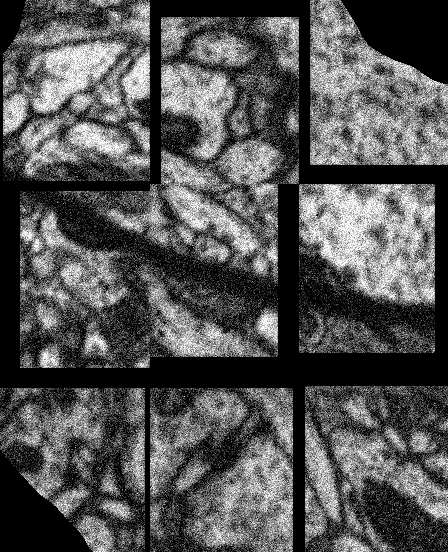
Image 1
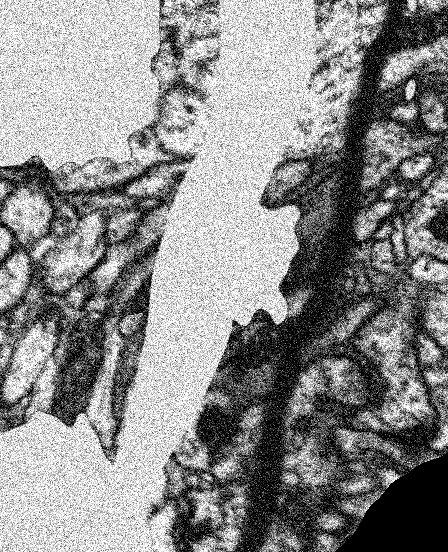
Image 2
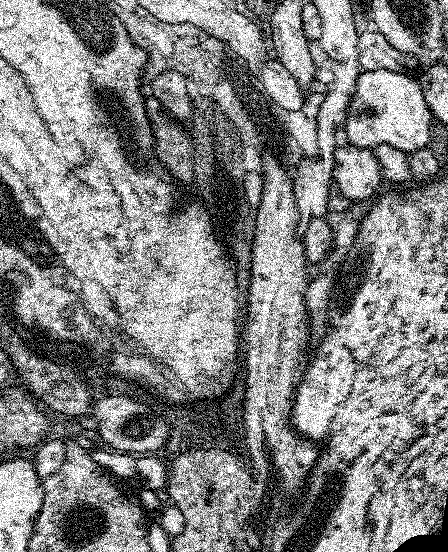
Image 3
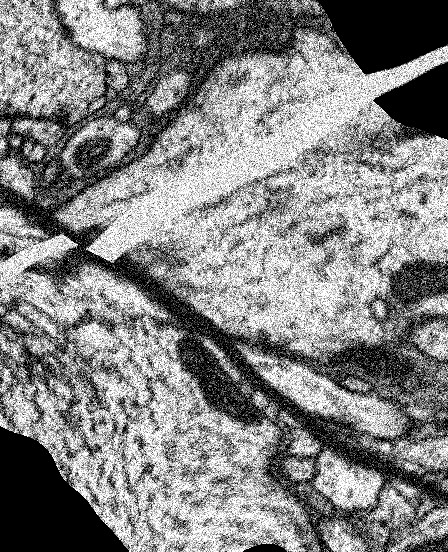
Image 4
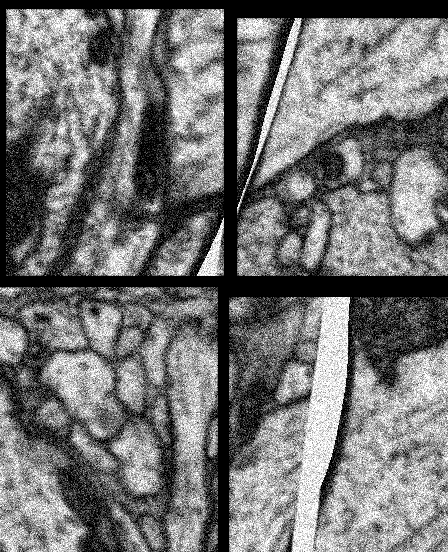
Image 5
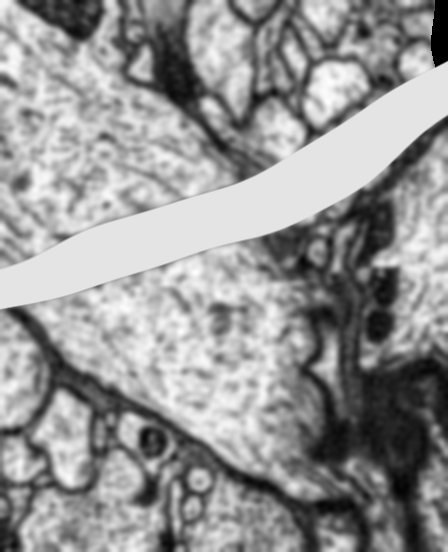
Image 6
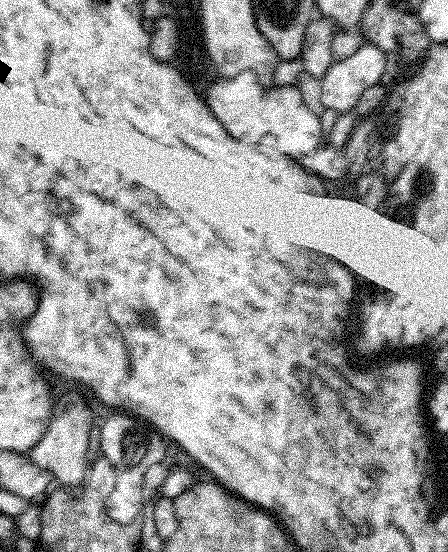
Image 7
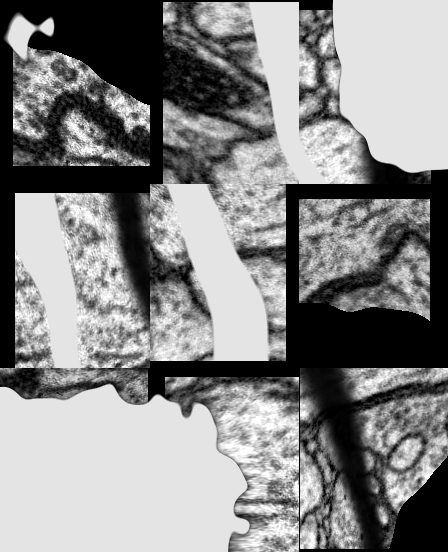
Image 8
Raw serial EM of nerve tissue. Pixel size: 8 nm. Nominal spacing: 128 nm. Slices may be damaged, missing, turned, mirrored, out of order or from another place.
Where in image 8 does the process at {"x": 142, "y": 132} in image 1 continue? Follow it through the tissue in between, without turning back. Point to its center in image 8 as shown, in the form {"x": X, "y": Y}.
{"x": 231, "y": 14}

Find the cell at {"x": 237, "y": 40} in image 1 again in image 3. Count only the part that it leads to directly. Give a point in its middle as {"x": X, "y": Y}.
{"x": 445, "y": 95}

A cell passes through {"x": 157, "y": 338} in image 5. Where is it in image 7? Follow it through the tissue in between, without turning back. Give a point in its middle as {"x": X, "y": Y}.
{"x": 311, "y": 87}

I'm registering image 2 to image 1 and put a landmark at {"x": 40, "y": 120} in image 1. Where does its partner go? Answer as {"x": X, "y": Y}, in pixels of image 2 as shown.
{"x": 5, "y": 380}

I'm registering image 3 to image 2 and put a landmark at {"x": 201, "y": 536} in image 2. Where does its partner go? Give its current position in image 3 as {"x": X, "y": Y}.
{"x": 89, "y": 42}

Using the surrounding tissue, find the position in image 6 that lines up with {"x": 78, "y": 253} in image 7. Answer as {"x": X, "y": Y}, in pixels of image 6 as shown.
{"x": 37, "y": 224}

